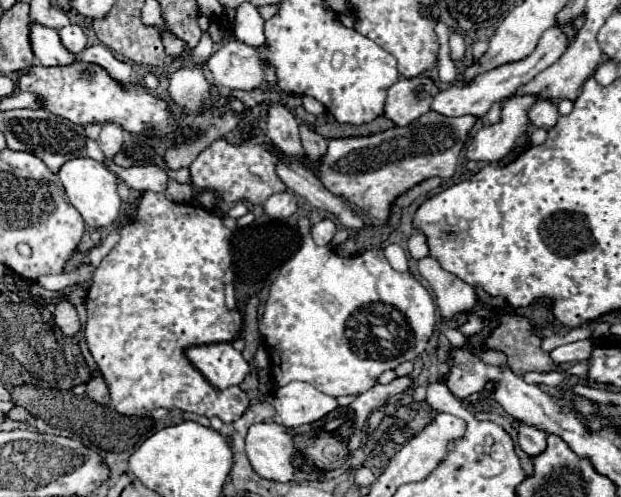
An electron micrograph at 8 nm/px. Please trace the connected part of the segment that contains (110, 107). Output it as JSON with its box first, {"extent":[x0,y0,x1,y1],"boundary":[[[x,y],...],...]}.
{"extent":[19,61,181,141],"boundary":[[[75,61],[75,65],[65,67],[31,67],[21,75],[19,81],[21,91],[37,93],[45,99],[47,111],[69,119],[75,125],[91,125],[91,123],[117,123],[129,133],[143,133],[145,129],[153,129],[157,137],[167,133],[175,133],[175,141],[181,141],[175,119],[171,117],[167,103],[151,97],[145,87],[131,85],[129,91],[123,91],[117,81],[107,77],[105,69],[99,65]]]}

